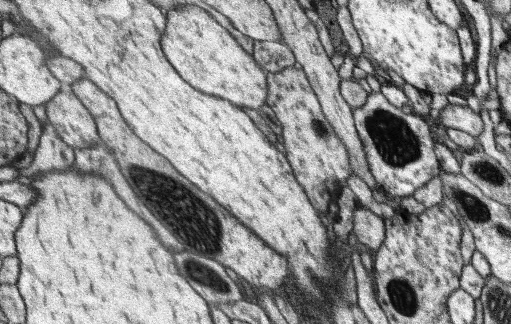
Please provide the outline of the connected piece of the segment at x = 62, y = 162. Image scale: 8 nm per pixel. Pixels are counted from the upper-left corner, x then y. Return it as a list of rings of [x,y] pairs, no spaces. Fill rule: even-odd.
[[[50,123],[42,127],[39,146],[34,153],[33,162],[23,170],[25,176],[35,176],[40,172],[66,171],[76,161],[74,148],[62,140],[56,126]]]

